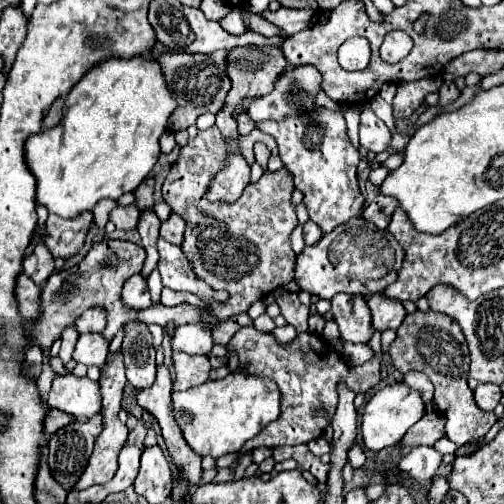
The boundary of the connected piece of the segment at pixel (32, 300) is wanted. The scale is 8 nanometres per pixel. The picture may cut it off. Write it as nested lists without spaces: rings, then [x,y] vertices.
[[[24,272],[16,278],[16,302],[18,312],[26,320],[34,320],[40,310],[40,286],[36,286]]]

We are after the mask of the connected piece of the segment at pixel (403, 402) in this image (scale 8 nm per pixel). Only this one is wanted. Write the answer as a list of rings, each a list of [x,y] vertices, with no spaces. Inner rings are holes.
[[[394,384],[378,390],[368,404],[364,406],[364,416],[362,416],[362,436],[364,436],[364,446],[372,452],[380,452],[384,448],[390,448],[398,444],[404,434],[408,432],[410,426],[414,426],[420,418],[424,416],[424,402],[418,392],[410,390],[404,384]]]

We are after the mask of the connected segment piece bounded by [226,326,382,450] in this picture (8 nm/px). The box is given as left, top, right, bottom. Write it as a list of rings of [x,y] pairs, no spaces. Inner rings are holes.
[[[254,326],[240,328],[228,342],[228,358],[238,356],[240,370],[244,374],[254,374],[260,378],[274,380],[280,386],[282,406],[278,420],[270,422],[256,438],[248,440],[244,450],[254,450],[260,446],[278,448],[278,446],[296,446],[308,444],[322,436],[324,428],[332,422],[332,414],[338,406],[336,386],[344,382],[352,392],[366,394],[376,388],[382,380],[380,358],[372,358],[362,366],[348,366],[342,354],[330,348],[320,336],[312,332],[300,332],[292,342],[280,344],[272,334],[260,332]]]

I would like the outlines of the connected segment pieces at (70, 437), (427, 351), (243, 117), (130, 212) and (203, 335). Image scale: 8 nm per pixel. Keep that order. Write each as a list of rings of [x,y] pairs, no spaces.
[[[102,414],[84,422],[72,422],[50,436],[48,442],[48,466],[52,476],[66,488],[72,490],[76,480],[82,476],[88,458],[94,448],[94,440],[102,432]]]
[[[414,312],[408,314],[402,326],[396,330],[396,340],[390,346],[390,356],[394,368],[400,374],[408,374],[412,370],[424,372],[434,384],[434,402],[440,414],[446,418],[446,436],[456,444],[464,446],[474,438],[482,438],[494,424],[496,414],[484,412],[474,402],[474,392],[470,390],[466,376],[470,368],[470,352],[462,334],[462,328],[448,314],[438,312]]]
[[[246,112],[236,114],[236,122],[238,122],[238,132],[240,134],[250,134],[254,130],[254,122],[252,122],[252,118],[248,118]]]
[[[134,204],[118,206],[110,212],[110,220],[116,222],[118,230],[134,230],[138,224],[138,218],[140,218],[138,214],[140,214],[140,210]]]
[[[198,324],[178,326],[172,334],[172,350],[178,350],[178,352],[208,354],[212,346],[214,346],[212,334]]]

